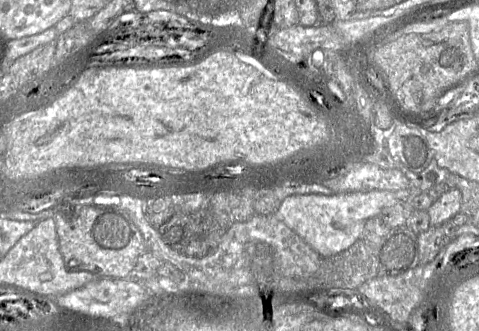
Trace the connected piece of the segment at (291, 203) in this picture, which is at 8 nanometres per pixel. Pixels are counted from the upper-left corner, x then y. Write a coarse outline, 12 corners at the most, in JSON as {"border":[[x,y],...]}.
{"border":[[427,192],[295,194],[275,213],[321,257],[361,236],[369,218]]}

